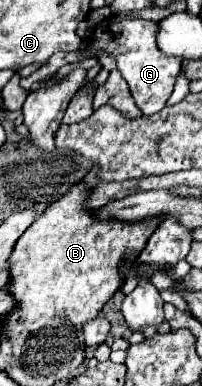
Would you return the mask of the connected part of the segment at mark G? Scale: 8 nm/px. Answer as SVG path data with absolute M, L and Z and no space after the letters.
M115 16L105 18L105 20L101 20L95 26L93 38L89 38L89 42L85 44L85 50L53 54L45 66L41 66L31 76L20 80L20 85L25 90L31 90L31 86L35 82L49 78L61 66L65 66L65 64L77 64L77 62L83 62L87 58L97 58L99 52L105 52L105 54L109 54L117 62L117 70L121 72L121 76L129 84L129 90L133 92L133 100L143 110L143 114L145 116L155 114L155 112L163 110L167 98L173 92L175 78L177 78L179 70L181 70L181 58L161 54L161 50L155 44L155 32L157 32L157 22L151 22L151 20L143 20L143 18L121 18L119 20Z

